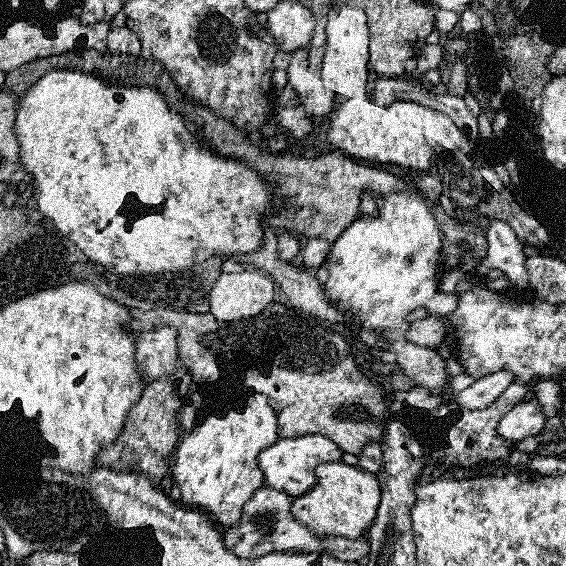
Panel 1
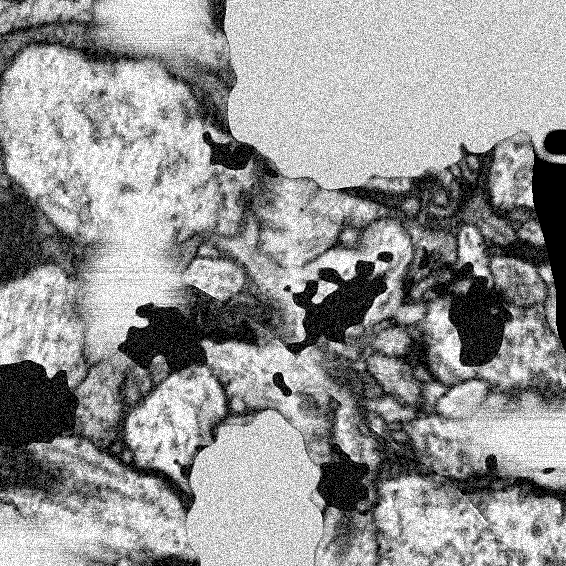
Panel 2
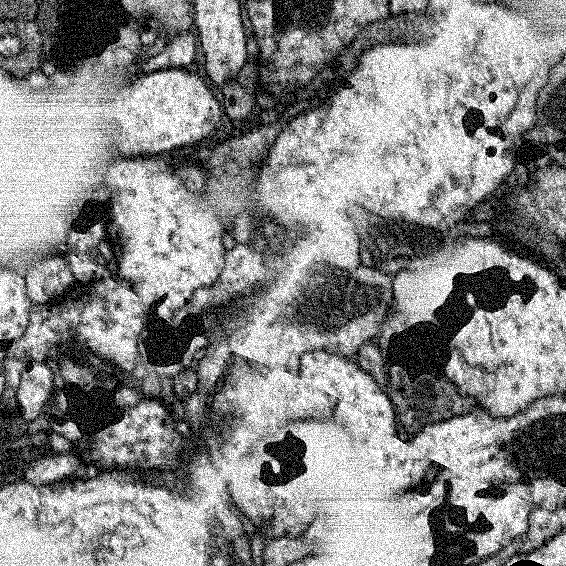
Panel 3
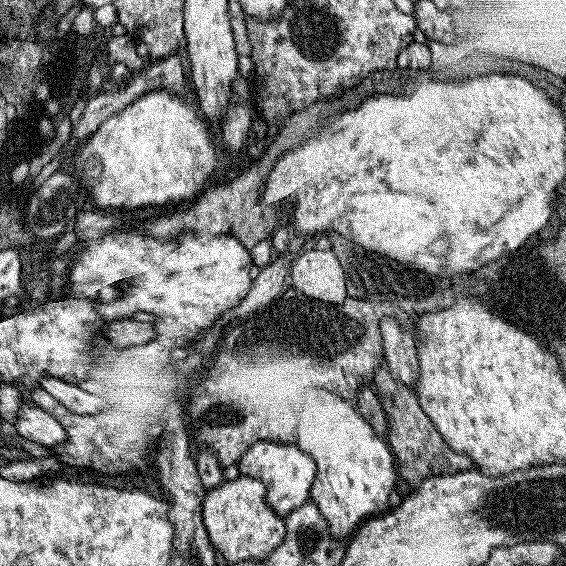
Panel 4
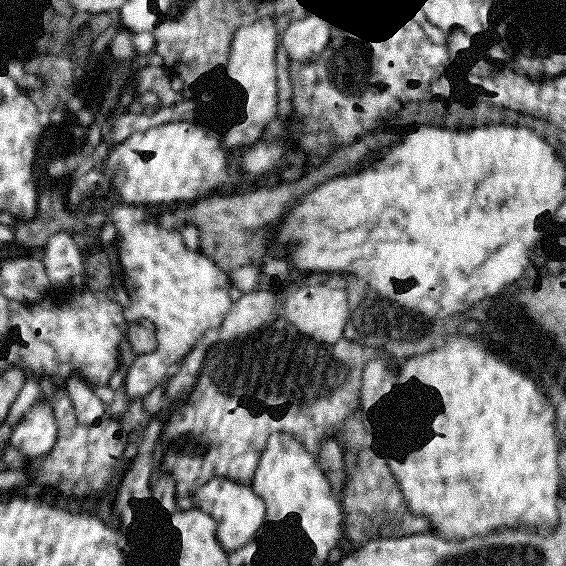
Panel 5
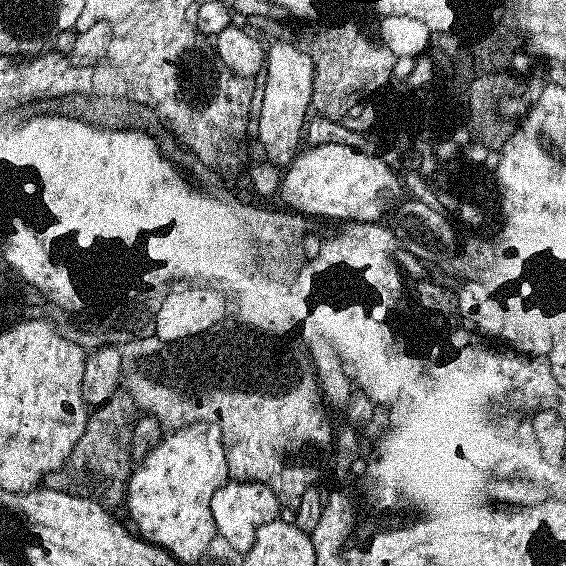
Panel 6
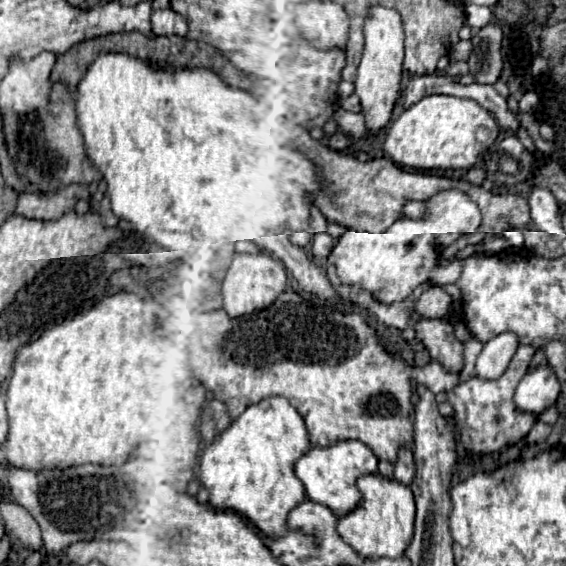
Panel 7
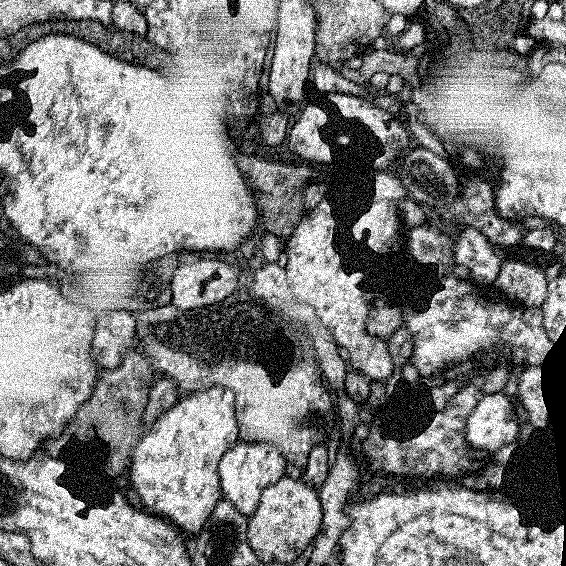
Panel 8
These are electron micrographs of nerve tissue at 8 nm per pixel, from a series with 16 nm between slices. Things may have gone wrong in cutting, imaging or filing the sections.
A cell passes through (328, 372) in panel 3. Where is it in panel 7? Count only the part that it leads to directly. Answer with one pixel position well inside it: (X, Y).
(246, 466)

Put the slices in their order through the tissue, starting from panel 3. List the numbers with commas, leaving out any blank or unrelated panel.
3, 8, 6, 5, 4, 1, 2, 7

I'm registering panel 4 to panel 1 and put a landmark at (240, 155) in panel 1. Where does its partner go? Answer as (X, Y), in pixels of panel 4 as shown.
(283, 149)

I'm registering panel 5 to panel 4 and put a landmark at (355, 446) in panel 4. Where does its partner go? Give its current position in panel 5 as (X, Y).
(306, 500)

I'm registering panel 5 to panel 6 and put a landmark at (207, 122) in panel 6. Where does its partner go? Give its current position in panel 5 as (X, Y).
(343, 106)

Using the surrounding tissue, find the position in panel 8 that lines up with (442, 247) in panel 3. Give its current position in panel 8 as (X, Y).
(73, 288)

